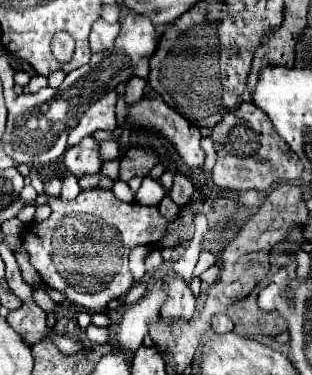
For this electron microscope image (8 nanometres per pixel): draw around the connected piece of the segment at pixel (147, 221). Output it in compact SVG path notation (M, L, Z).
M101 188L81 190L75 200L49 196L47 204L53 210L51 216L23 234L23 246L43 282L87 312L101 312L111 300L129 292L133 276L127 268L127 256L133 246L155 244L181 224L167 222L155 206L125 204L111 190Z

